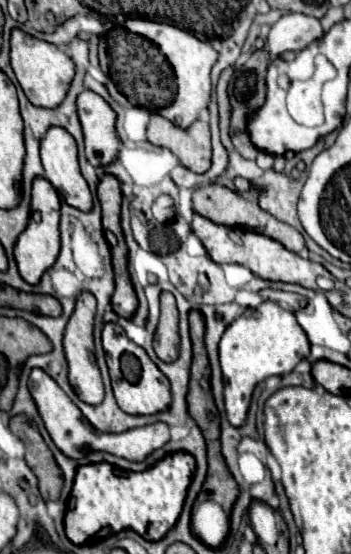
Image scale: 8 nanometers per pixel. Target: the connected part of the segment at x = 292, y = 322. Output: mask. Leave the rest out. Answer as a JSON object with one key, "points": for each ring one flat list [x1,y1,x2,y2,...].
{"points":[[264,301,258,307,246,309,222,335,220,339,220,365,224,375,224,399,228,421,234,427,246,423,246,413,250,407,254,387,272,377,288,375,300,359,310,355,310,343,302,327,298,325,294,313,282,309,272,301]]}

